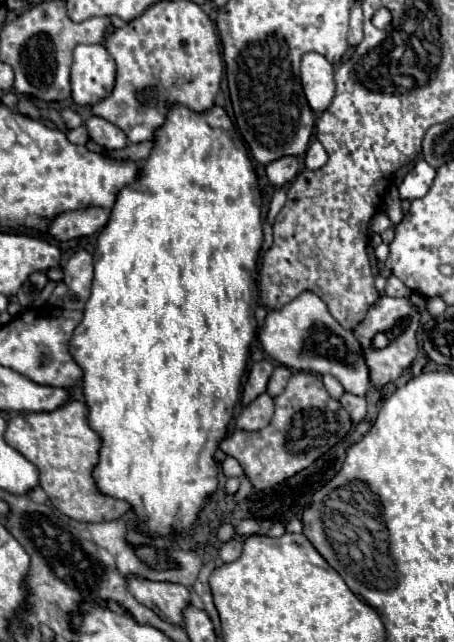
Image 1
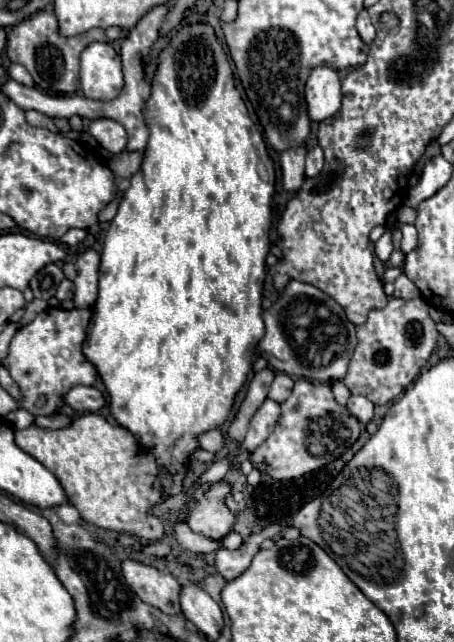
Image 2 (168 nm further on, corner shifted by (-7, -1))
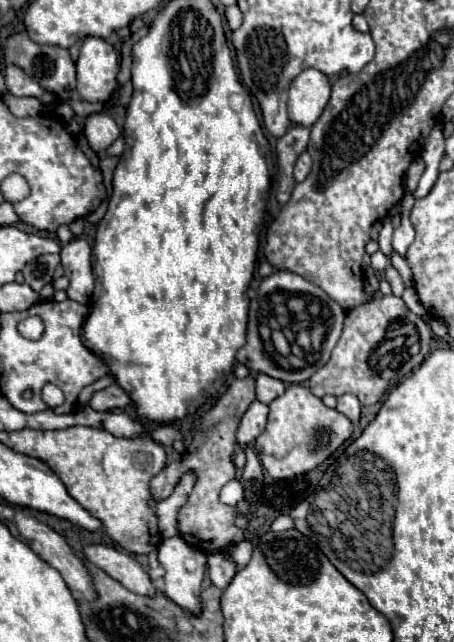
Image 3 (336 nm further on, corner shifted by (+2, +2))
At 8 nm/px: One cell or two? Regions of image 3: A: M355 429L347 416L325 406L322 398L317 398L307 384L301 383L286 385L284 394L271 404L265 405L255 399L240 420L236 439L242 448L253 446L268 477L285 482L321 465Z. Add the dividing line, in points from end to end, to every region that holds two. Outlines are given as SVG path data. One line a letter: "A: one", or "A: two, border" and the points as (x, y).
A: two, border (268, 405), (267, 421), (253, 445)

